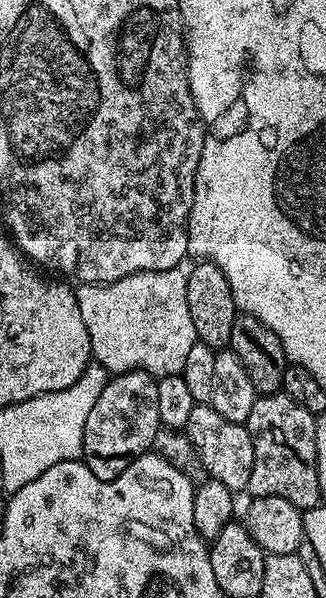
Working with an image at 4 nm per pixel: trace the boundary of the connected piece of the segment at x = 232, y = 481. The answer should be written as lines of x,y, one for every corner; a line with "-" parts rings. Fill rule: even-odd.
197,404
190,412
190,420
186,420
182,433
190,440
190,444
194,444
198,452
198,460
202,460
208,477
222,480
222,484
226,484
226,488
230,488
233,492
247,491
250,484
250,472
254,472
254,440
245,423
226,420
226,416
214,412
210,404

